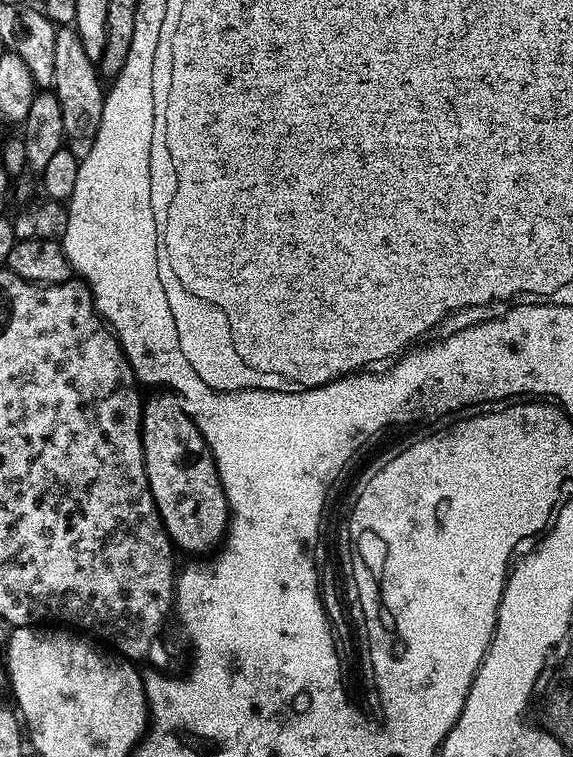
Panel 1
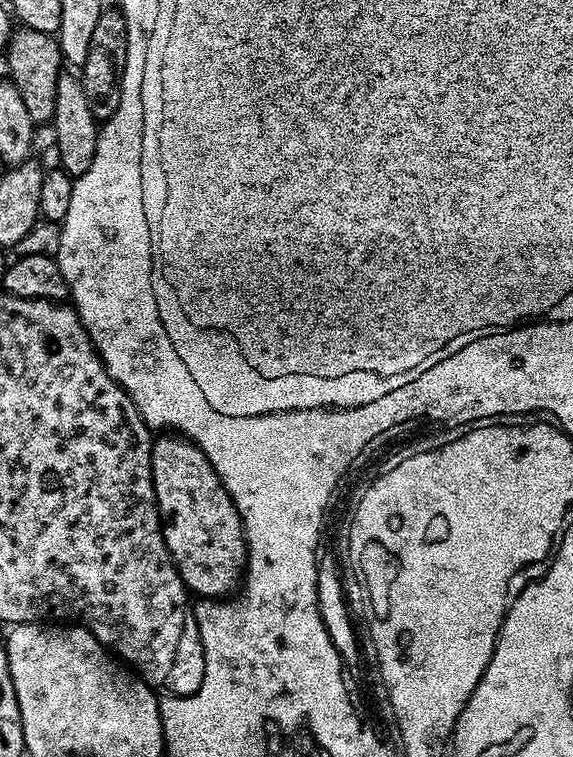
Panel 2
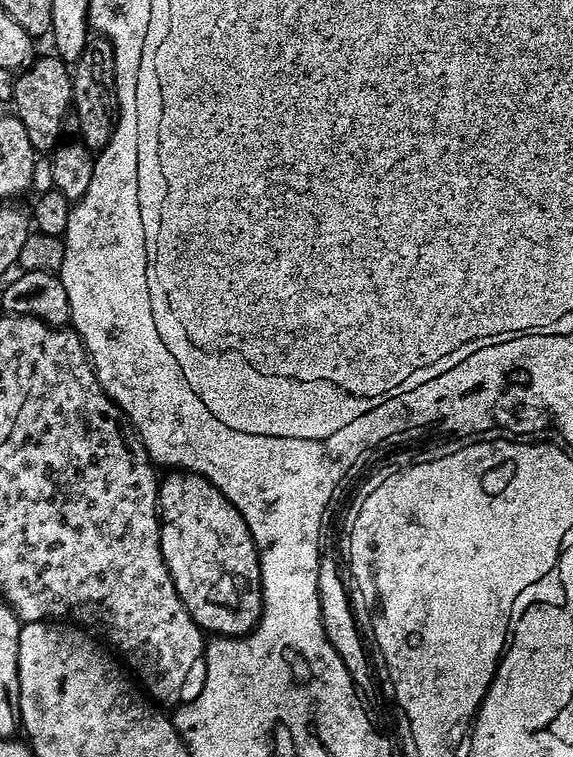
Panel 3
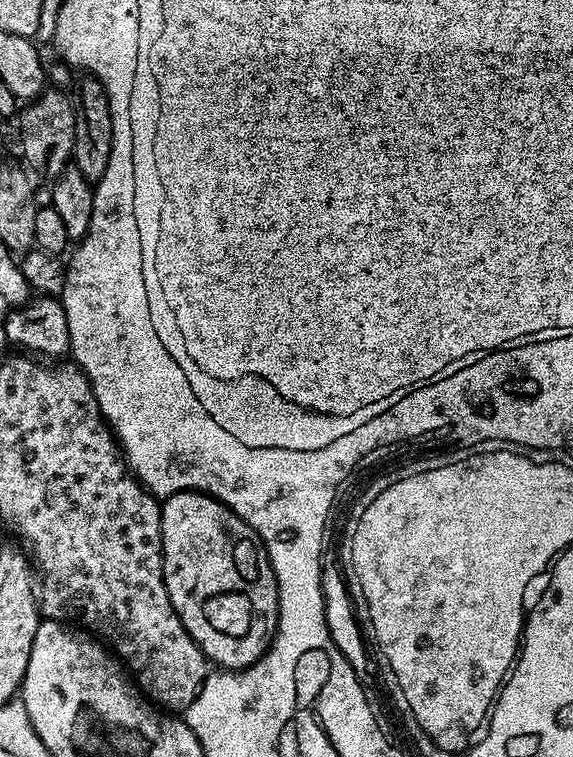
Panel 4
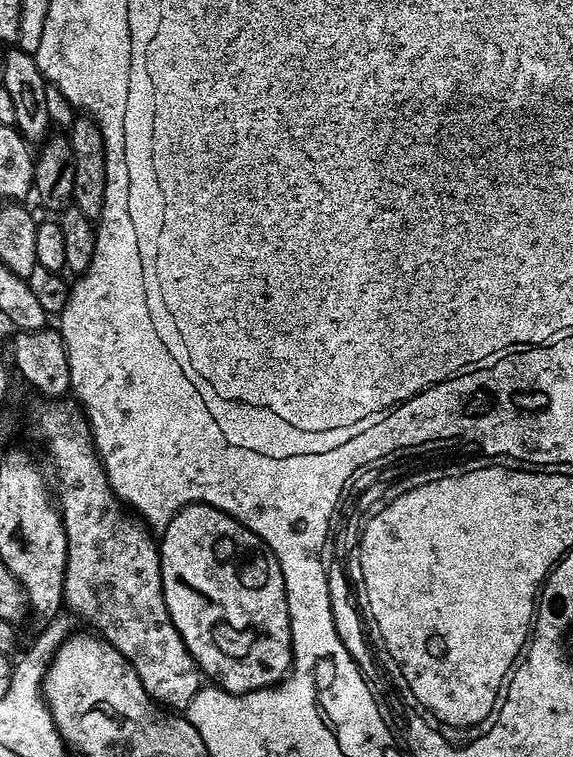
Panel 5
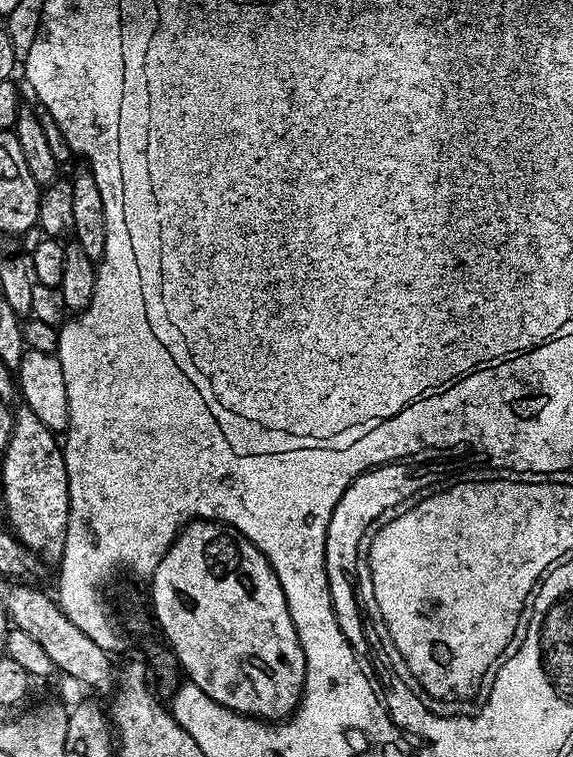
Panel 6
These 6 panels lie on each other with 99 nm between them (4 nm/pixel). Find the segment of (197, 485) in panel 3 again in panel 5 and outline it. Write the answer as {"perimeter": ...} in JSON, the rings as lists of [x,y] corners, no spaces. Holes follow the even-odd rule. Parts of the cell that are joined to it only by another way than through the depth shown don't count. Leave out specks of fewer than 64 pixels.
{"perimeter":[[[187,504],[172,516],[170,523],[162,530],[159,537],[160,573],[162,574],[162,590],[166,598],[166,610],[170,610],[170,618],[182,638],[186,642],[186,650],[192,655],[201,673],[213,681],[215,687],[225,688],[236,696],[243,696],[259,688],[271,688],[287,677],[292,667],[292,631],[290,630],[290,614],[288,613],[288,595],[282,578],[282,566],[278,566],[278,558],[269,548],[265,548],[249,528],[239,524],[230,514],[218,510],[209,504]]]}

